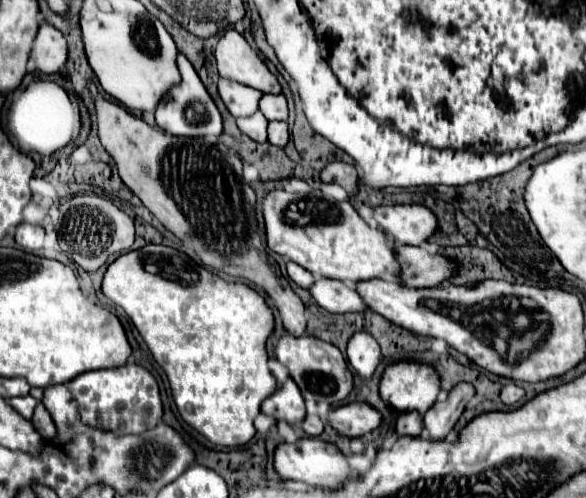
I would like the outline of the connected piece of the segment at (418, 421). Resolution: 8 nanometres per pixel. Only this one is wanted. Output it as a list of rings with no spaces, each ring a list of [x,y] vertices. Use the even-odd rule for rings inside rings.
[[[404,412],[398,422],[396,422],[396,432],[398,434],[410,434],[410,436],[420,436],[424,430],[422,426],[422,416],[416,416],[416,412]]]

